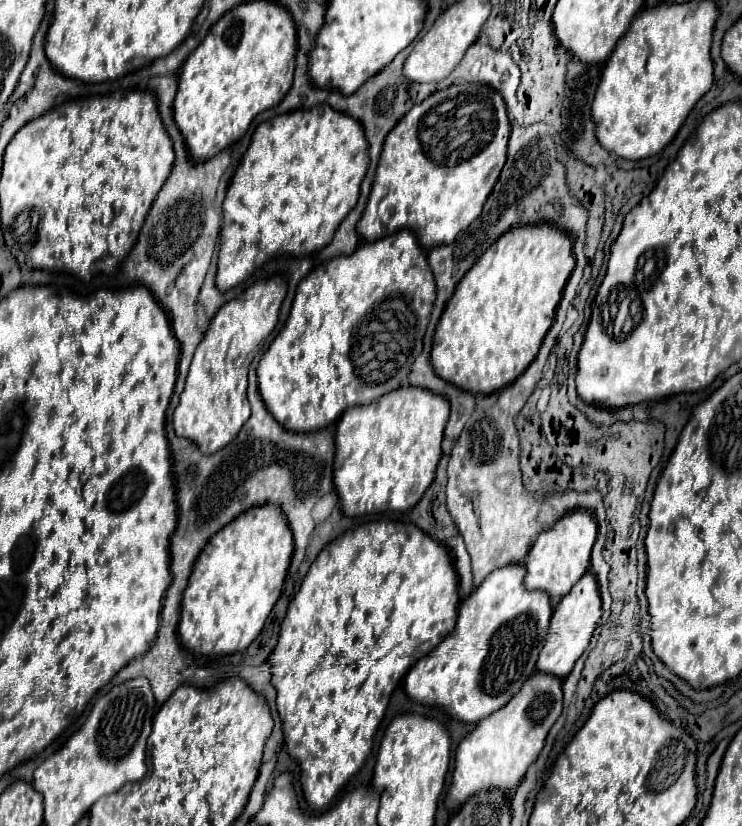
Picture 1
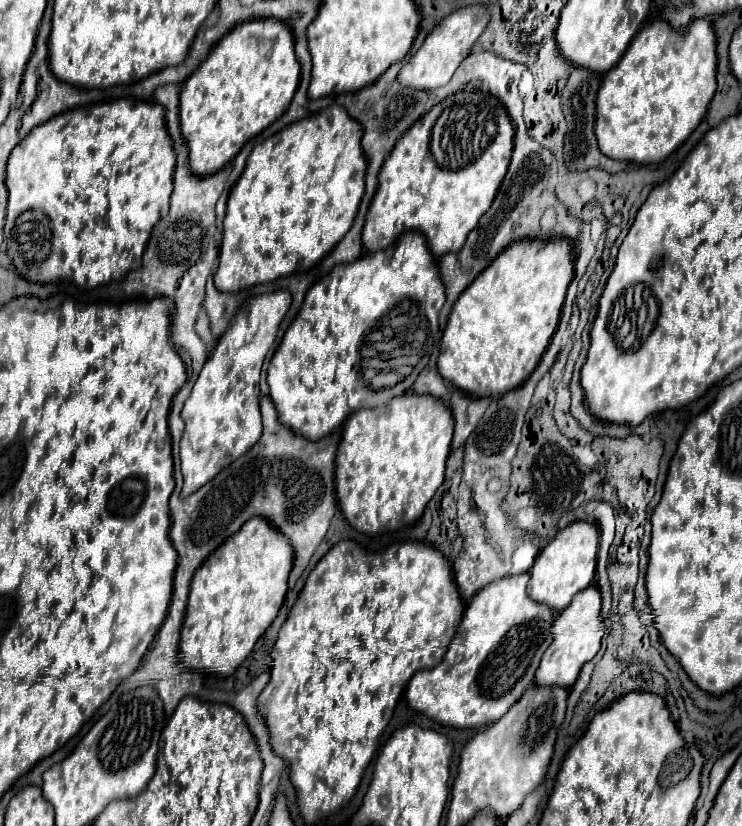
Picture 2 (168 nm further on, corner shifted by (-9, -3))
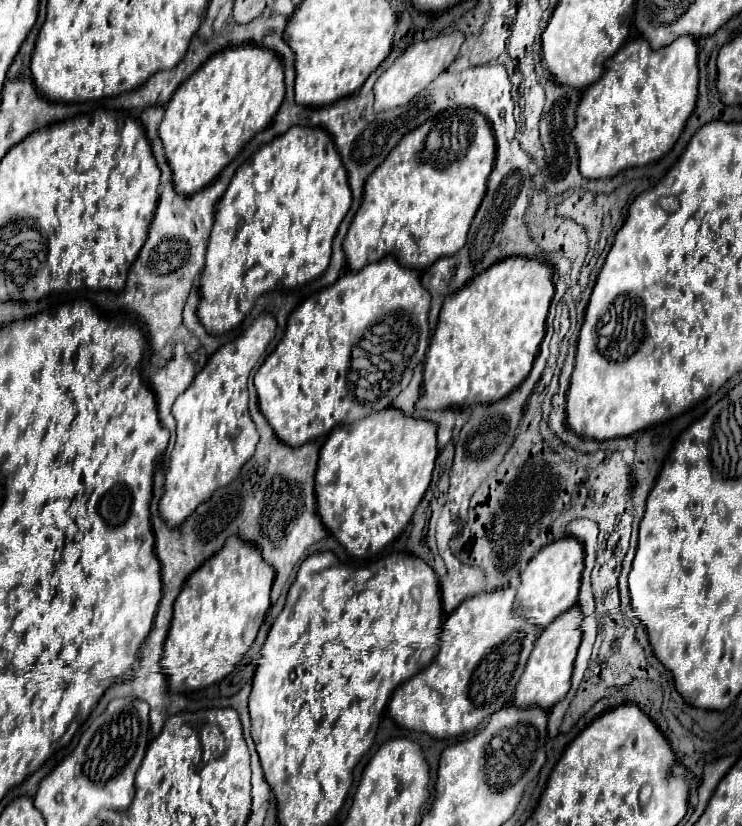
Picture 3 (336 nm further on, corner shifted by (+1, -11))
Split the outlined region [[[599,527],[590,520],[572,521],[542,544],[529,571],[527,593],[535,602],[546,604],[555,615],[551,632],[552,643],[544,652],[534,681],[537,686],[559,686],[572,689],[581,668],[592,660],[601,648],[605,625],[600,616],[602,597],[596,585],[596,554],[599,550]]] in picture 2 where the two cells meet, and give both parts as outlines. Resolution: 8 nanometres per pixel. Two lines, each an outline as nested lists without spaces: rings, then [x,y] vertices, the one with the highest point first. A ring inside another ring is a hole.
[[[590,520],[572,521],[569,526],[555,533],[547,543],[542,544],[539,554],[529,571],[527,593],[535,602],[546,604],[554,613],[562,612],[574,595],[594,584],[596,554],[599,550],[599,527]]]
[[[593,584],[574,595],[567,608],[555,615],[551,627],[553,640],[542,656],[533,683],[542,687],[559,686],[567,691],[572,689],[581,668],[592,660],[601,648],[600,643],[605,635],[605,625],[600,616],[601,609],[602,597]]]

